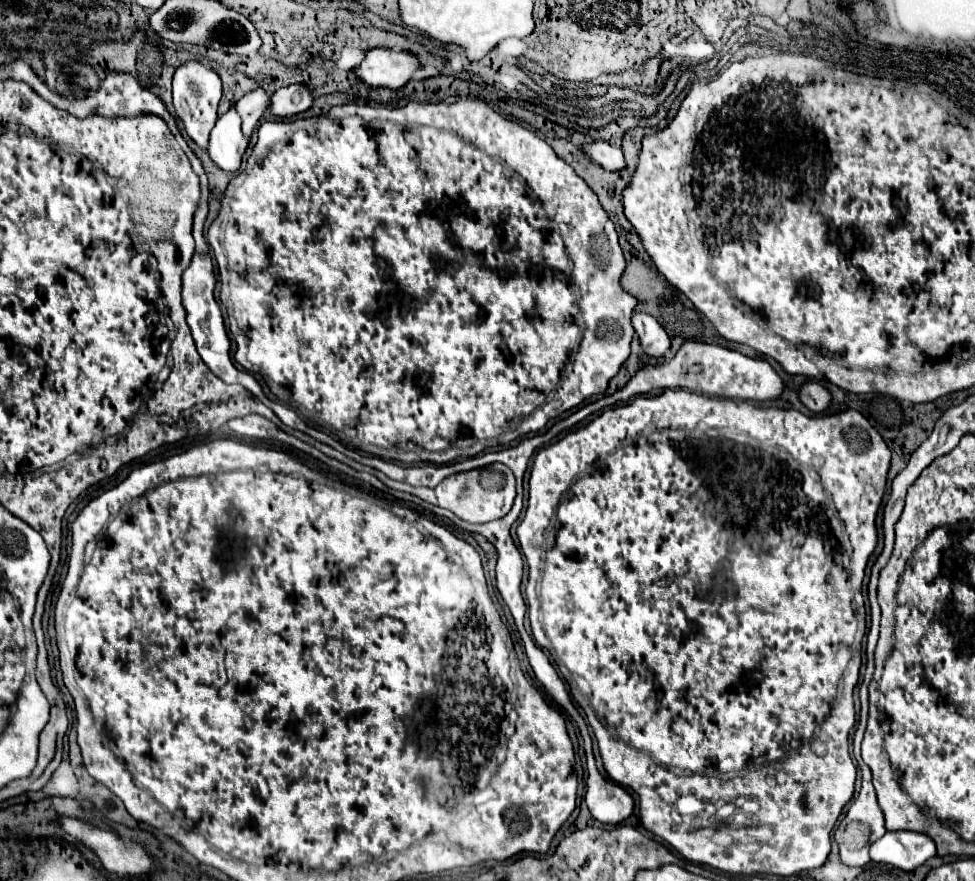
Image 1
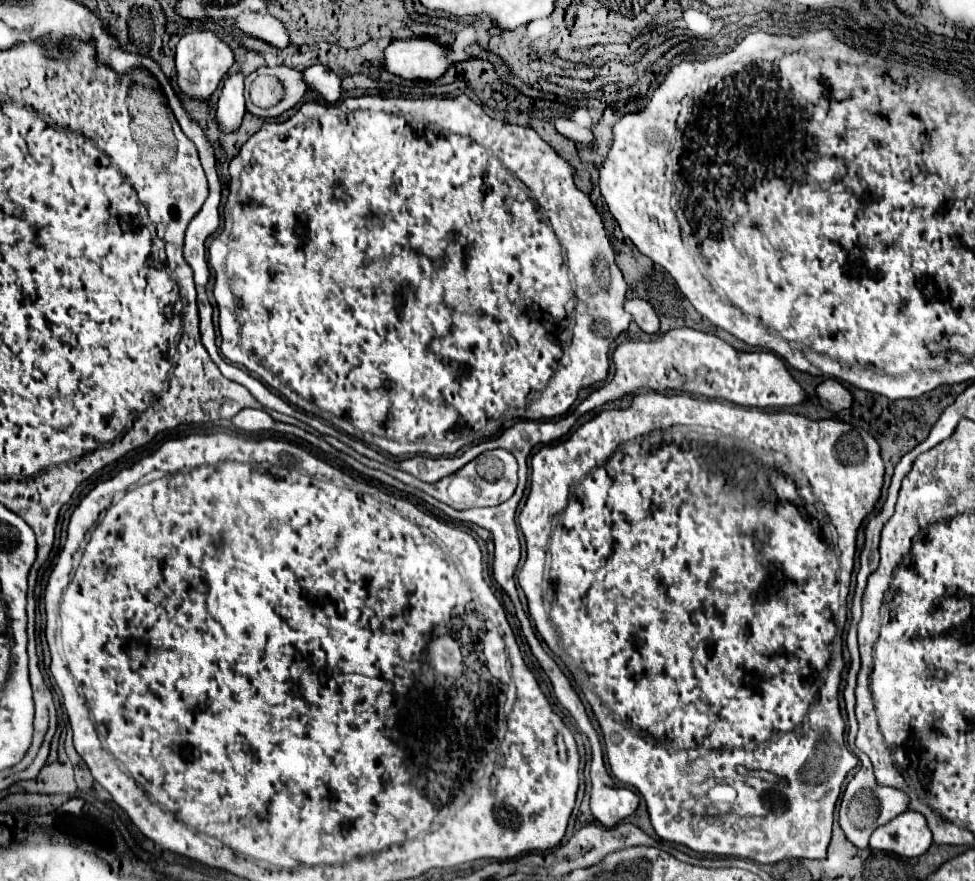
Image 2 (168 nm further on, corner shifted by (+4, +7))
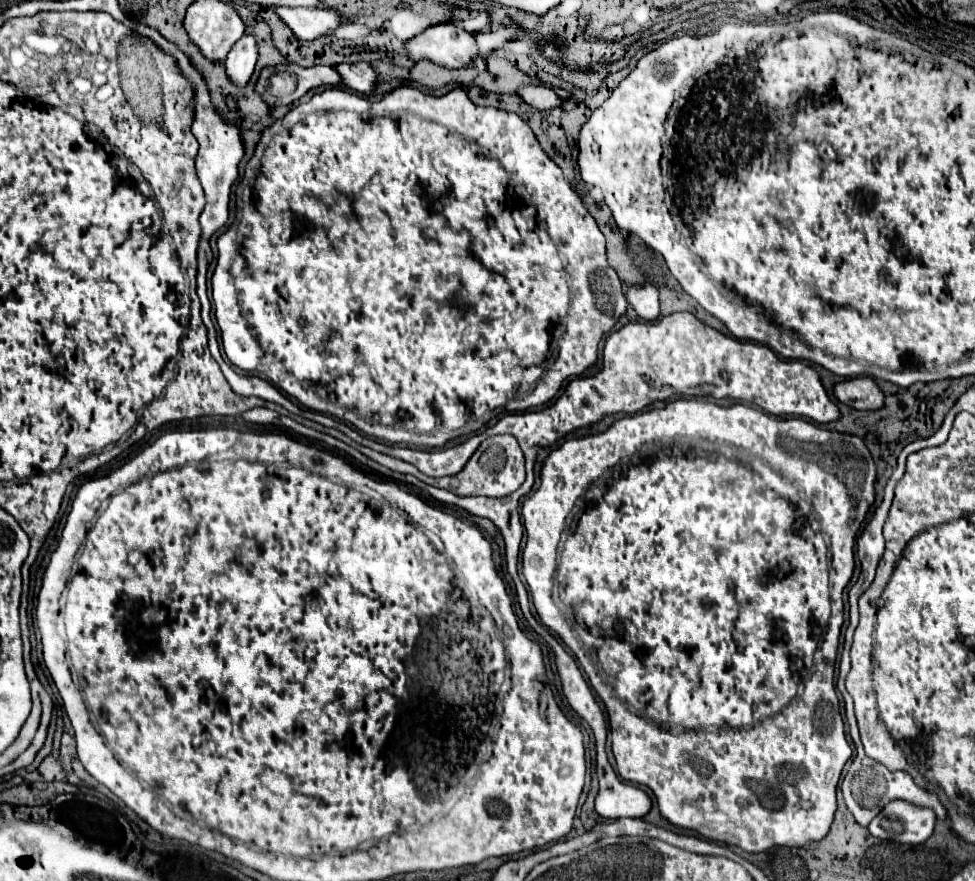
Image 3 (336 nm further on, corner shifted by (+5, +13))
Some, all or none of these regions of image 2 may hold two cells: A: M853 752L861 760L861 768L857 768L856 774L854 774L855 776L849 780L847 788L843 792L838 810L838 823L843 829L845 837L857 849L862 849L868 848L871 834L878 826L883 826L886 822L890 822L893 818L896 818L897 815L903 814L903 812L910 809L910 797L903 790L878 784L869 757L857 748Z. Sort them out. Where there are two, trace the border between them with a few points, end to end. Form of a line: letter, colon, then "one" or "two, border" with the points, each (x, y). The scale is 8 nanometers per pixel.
A: one

